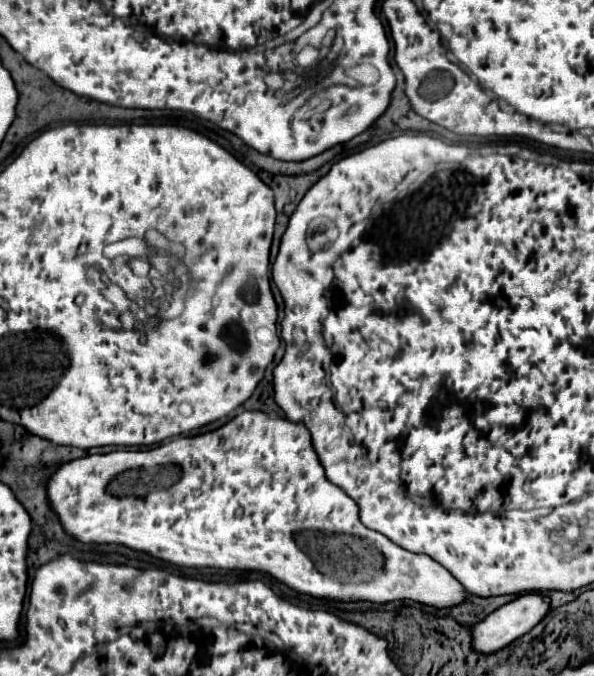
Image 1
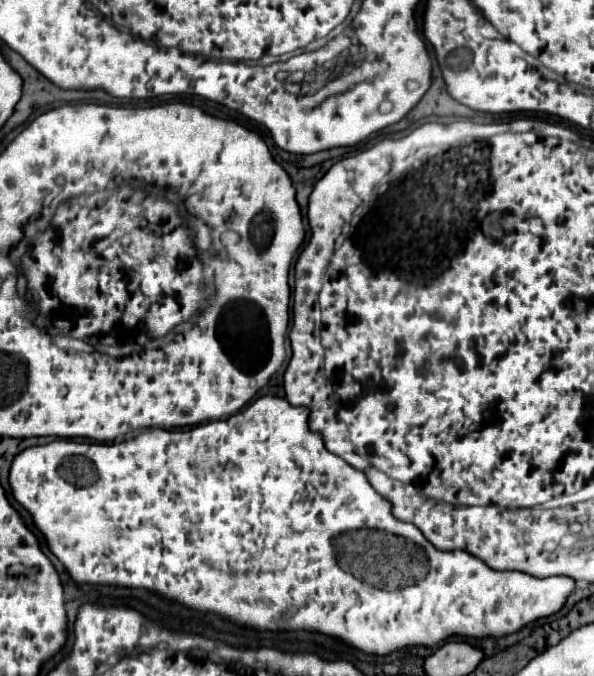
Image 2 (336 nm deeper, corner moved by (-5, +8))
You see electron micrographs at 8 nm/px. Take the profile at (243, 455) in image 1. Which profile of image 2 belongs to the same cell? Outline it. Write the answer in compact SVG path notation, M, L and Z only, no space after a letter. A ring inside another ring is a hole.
M264 395L240 413L198 425L194 429L148 429L132 439L112 443L74 443L58 438L48 445L30 447L18 457L10 469L10 487L16 501L28 509L34 525L44 533L50 551L64 563L70 575L80 583L112 583L120 587L152 589L158 595L184 603L186 607L212 611L222 617L234 617L234 623L254 629L306 629L320 631L346 641L348 645L374 655L388 655L408 645L434 645L450 635L466 637L502 637L516 633L526 623L560 611L576 583L568 577L534 577L522 571L494 571L478 557L466 551L438 551L412 523L402 523L390 513L390 503L382 499L366 475L352 469L344 459L330 453L318 433L308 429L308 409L294 407L282 397ZM310 483L320 483L310 493ZM316 491L316 493L314 493ZM232 577L232 581L230 581Z

